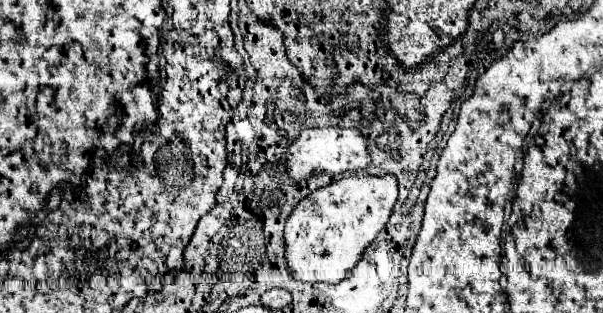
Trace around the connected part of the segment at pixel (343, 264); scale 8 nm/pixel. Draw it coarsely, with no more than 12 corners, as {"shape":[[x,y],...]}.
{"shape":[[346,174],[284,230],[292,278],[338,284],[386,226],[398,184]]}

